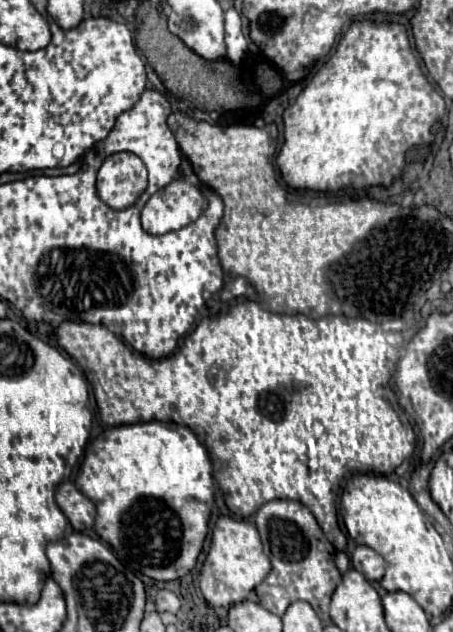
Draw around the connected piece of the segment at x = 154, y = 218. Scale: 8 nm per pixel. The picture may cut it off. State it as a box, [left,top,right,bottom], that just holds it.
[141,156,207,234]

